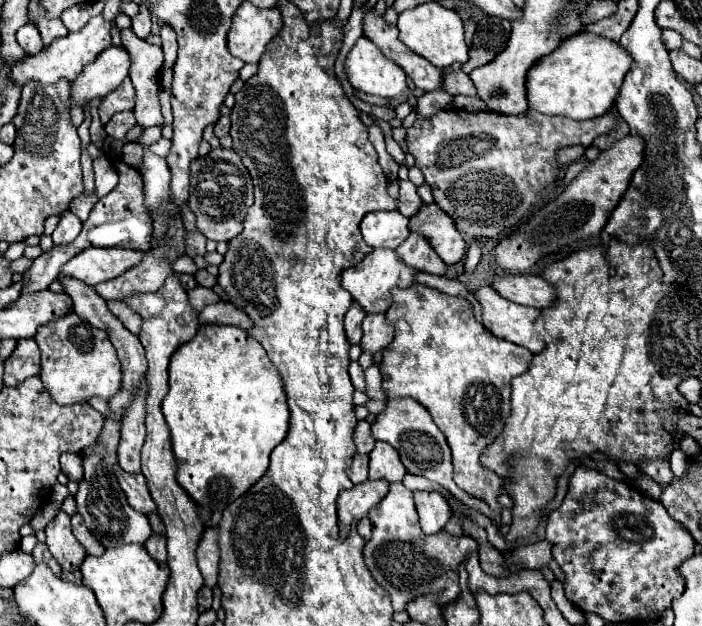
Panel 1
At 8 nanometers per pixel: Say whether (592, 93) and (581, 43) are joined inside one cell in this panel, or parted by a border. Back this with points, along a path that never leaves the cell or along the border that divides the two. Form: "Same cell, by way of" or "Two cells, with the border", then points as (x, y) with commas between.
Same cell, by way of (582, 75)

